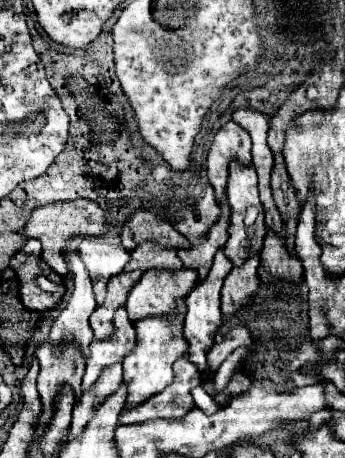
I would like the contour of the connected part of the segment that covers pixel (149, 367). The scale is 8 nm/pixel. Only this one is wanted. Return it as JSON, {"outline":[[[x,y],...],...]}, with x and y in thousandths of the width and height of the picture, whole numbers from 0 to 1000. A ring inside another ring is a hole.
{"outline":[[[510,651],[510,681],[504,686],[464,686],[429,690],[412,699],[383,703],[394,721],[394,751],[359,777],[359,834],[371,834],[371,886],[394,886],[475,852],[499,830],[499,795],[504,786],[545,764],[545,747],[533,738],[533,690],[539,690],[539,659],[533,651]]]}

